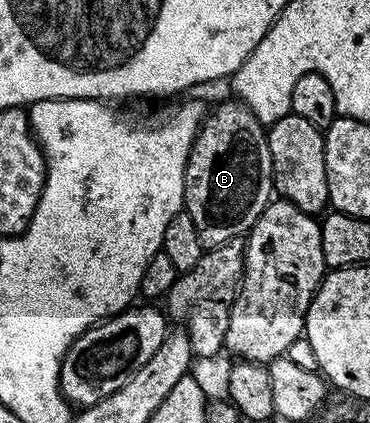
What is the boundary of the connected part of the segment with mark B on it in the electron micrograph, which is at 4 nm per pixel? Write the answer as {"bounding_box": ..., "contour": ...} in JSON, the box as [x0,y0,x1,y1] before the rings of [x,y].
{"bounding_box":[184,100,274,247],"contour":[[[231,100],[222,102],[213,113],[211,110],[210,115],[205,116],[186,163],[184,209],[190,219],[194,219],[194,227],[198,227],[198,239],[202,239],[206,247],[243,238],[274,197],[270,147],[265,126],[260,124],[243,101]]]}

